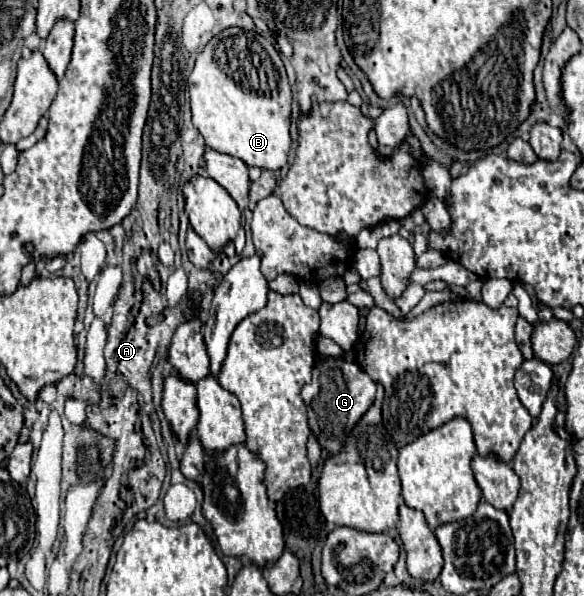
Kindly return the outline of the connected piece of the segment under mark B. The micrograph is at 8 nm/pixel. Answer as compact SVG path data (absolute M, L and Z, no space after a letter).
M240 27L214 35L188 77L192 123L210 149L242 159L248 167L282 169L290 151L292 93L274 43Z

